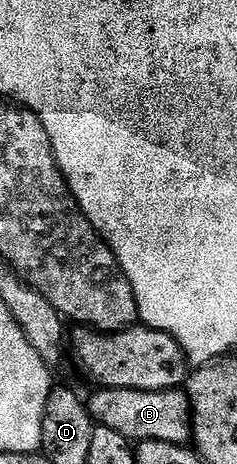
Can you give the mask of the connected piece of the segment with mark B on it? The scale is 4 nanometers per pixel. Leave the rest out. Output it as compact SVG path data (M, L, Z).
M100 388L97 394L87 399L88 414L93 423L105 426L114 432L126 436L128 441L139 444L144 441L165 441L166 444L184 446L192 442L192 410L188 406L188 396L183 389L142 392L141 390L110 390Z

